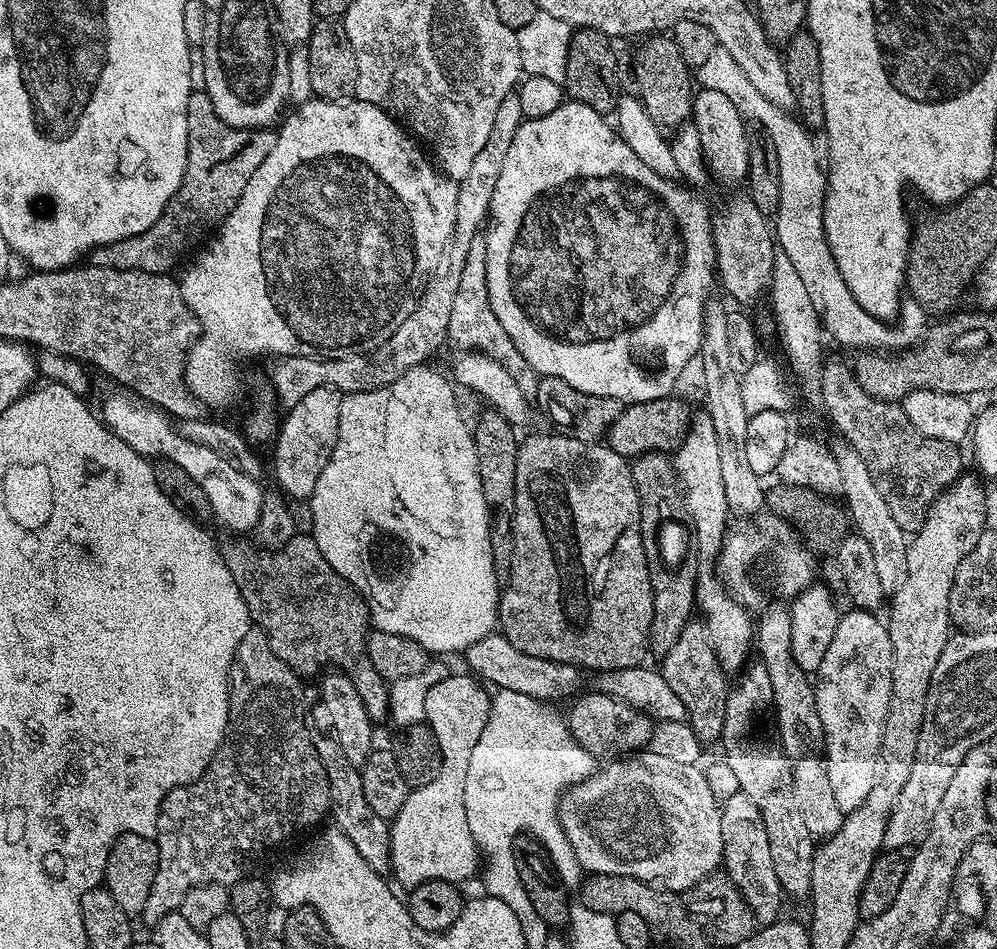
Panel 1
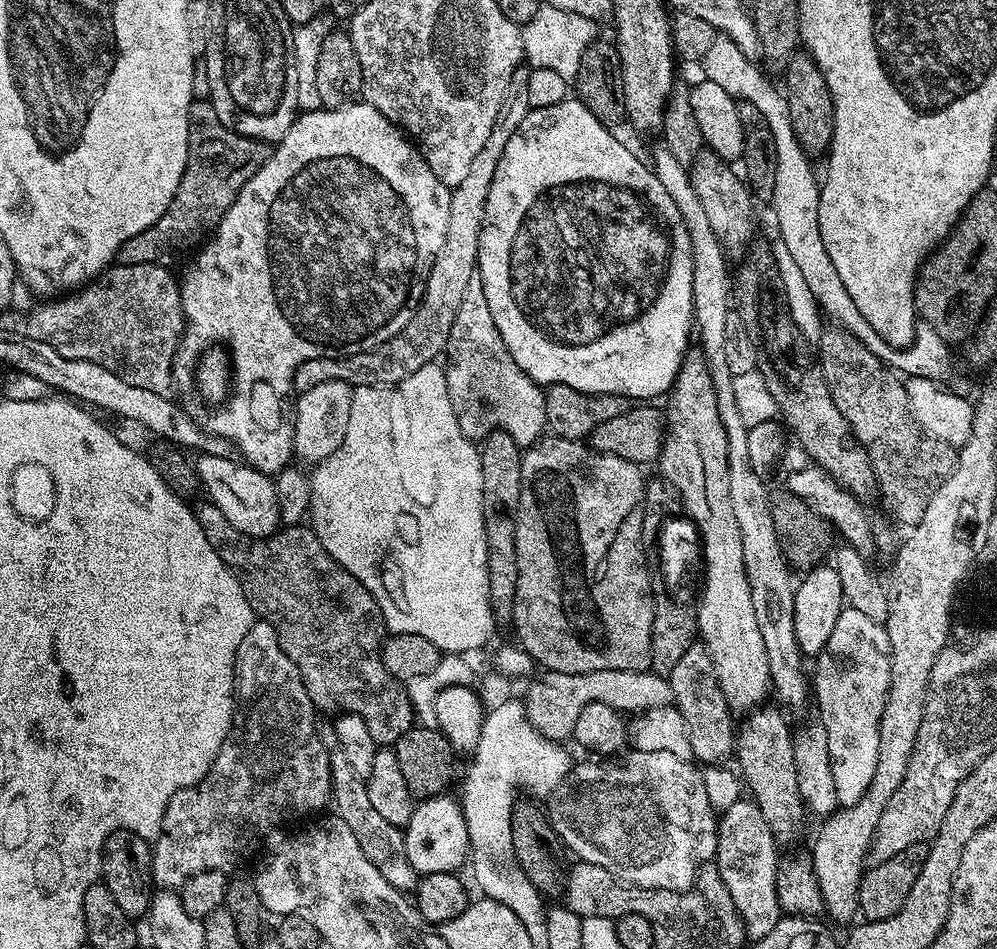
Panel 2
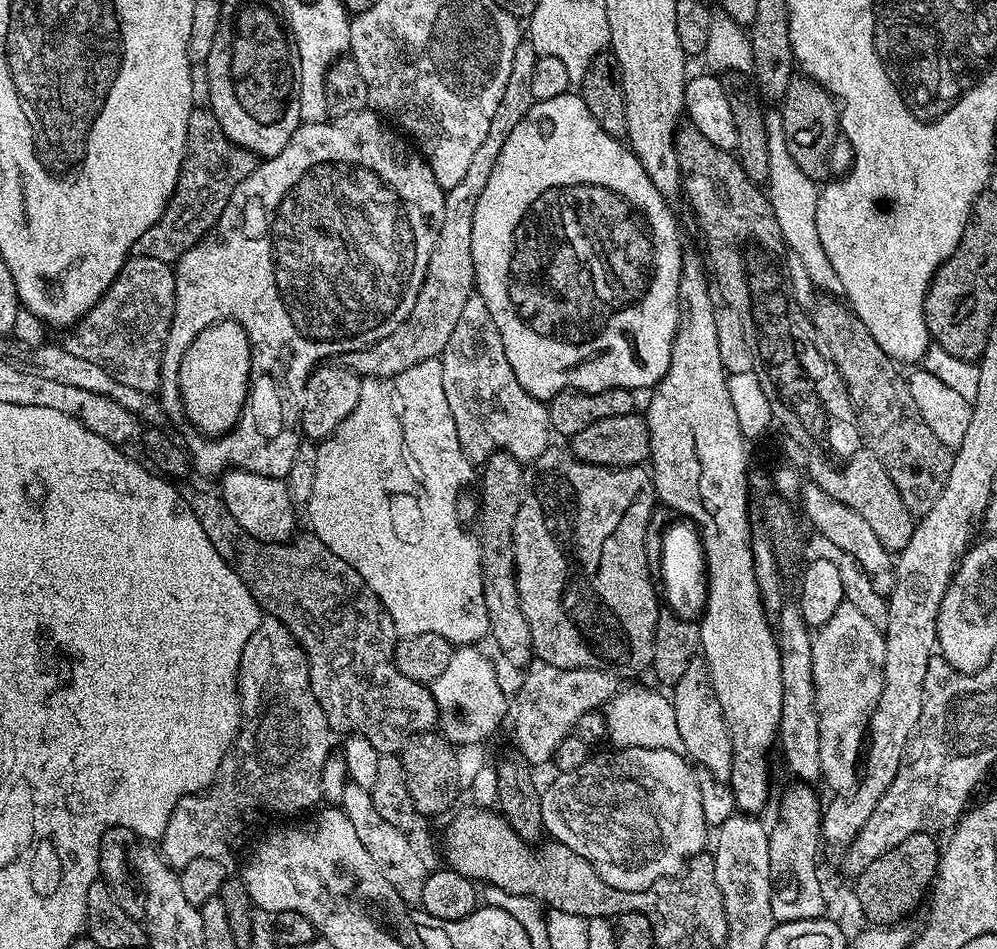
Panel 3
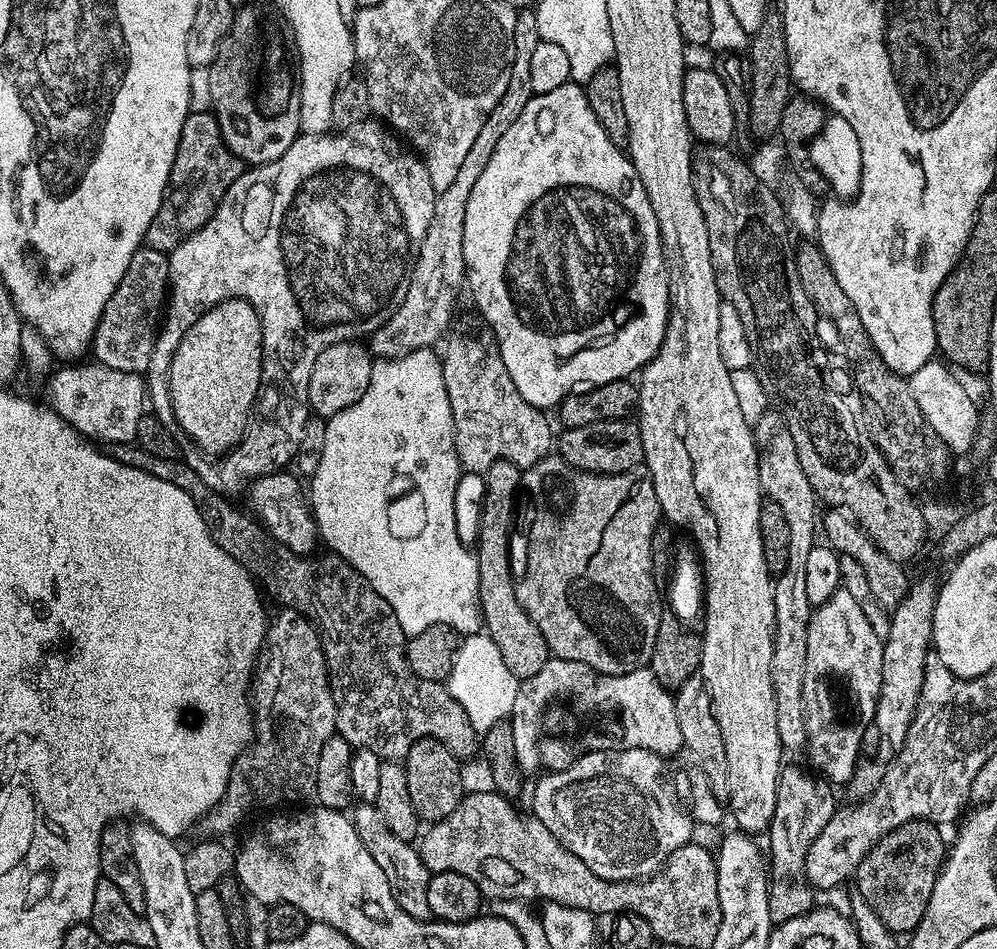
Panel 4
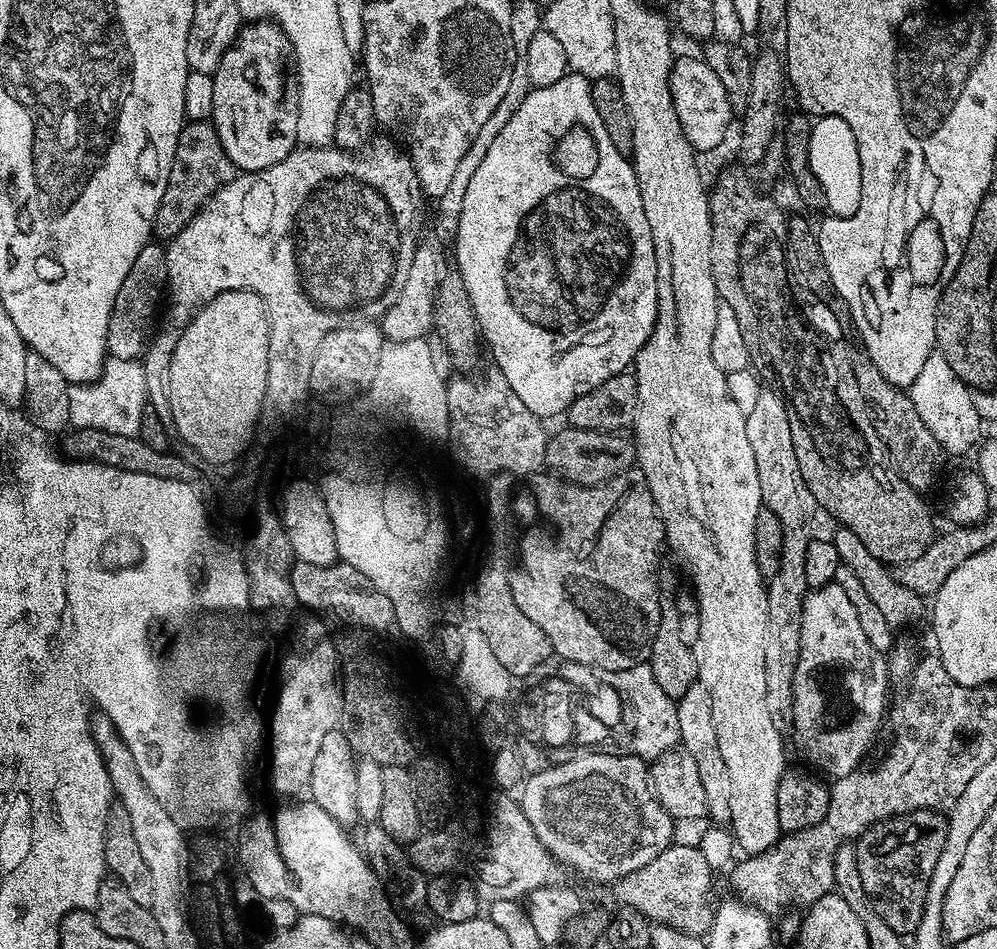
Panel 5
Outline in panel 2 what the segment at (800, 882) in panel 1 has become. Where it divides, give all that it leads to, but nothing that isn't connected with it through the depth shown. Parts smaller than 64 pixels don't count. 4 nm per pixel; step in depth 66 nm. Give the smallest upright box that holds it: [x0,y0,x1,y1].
[734,706,806,845]

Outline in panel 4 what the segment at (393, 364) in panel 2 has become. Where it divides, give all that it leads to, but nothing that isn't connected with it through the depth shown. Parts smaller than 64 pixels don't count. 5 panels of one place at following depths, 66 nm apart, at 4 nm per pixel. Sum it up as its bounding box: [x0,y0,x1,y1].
[370,11,540,360]

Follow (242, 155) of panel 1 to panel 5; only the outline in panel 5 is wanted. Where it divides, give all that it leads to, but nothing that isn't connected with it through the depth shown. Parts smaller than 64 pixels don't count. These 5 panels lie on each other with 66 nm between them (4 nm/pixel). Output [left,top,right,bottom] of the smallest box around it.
[154,120,238,241]

